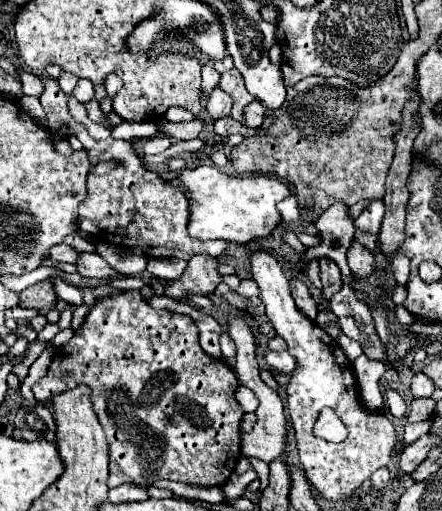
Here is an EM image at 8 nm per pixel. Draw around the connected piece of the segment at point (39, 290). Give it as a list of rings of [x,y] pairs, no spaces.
[[[43,281],[43,283],[37,283],[33,287],[29,287],[27,291],[23,291],[21,295],[21,305],[23,307],[35,307],[35,309],[49,309],[49,307],[57,307],[57,309],[65,309],[73,303],[65,303],[65,301],[57,301],[55,303],[55,293],[51,289],[51,283]]]

